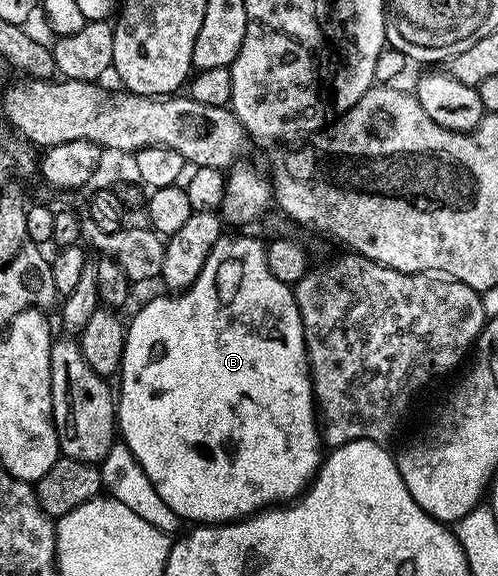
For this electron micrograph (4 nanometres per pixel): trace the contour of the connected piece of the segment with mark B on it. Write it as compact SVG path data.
M225 233L213 245L201 269L201 273L191 287L178 293L162 293L151 299L126 324L127 336L121 365L117 376L117 435L133 453L133 457L145 469L145 477L153 481L153 489L161 493L161 501L179 515L180 520L191 525L214 525L233 523L245 519L256 511L270 509L276 505L286 505L299 498L319 470L321 454L321 423L317 418L315 394L311 388L311 371L307 367L307 350L301 325L301 313L297 309L294 290L288 284L277 281L269 273L267 249L264 240L254 239L247 233Z

